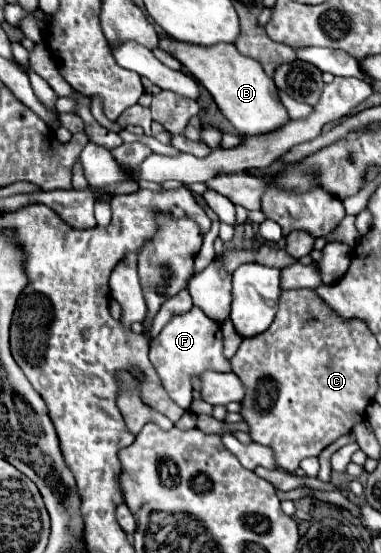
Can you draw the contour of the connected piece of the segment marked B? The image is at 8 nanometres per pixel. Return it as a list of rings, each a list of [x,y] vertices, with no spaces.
[[[166,37],[160,39],[160,49],[176,57],[188,73],[210,91],[222,115],[238,129],[240,135],[260,135],[288,123],[288,113],[278,99],[274,81],[262,71],[262,65],[238,53],[234,45],[218,43],[218,47],[190,47],[190,43],[178,43],[176,39]]]

